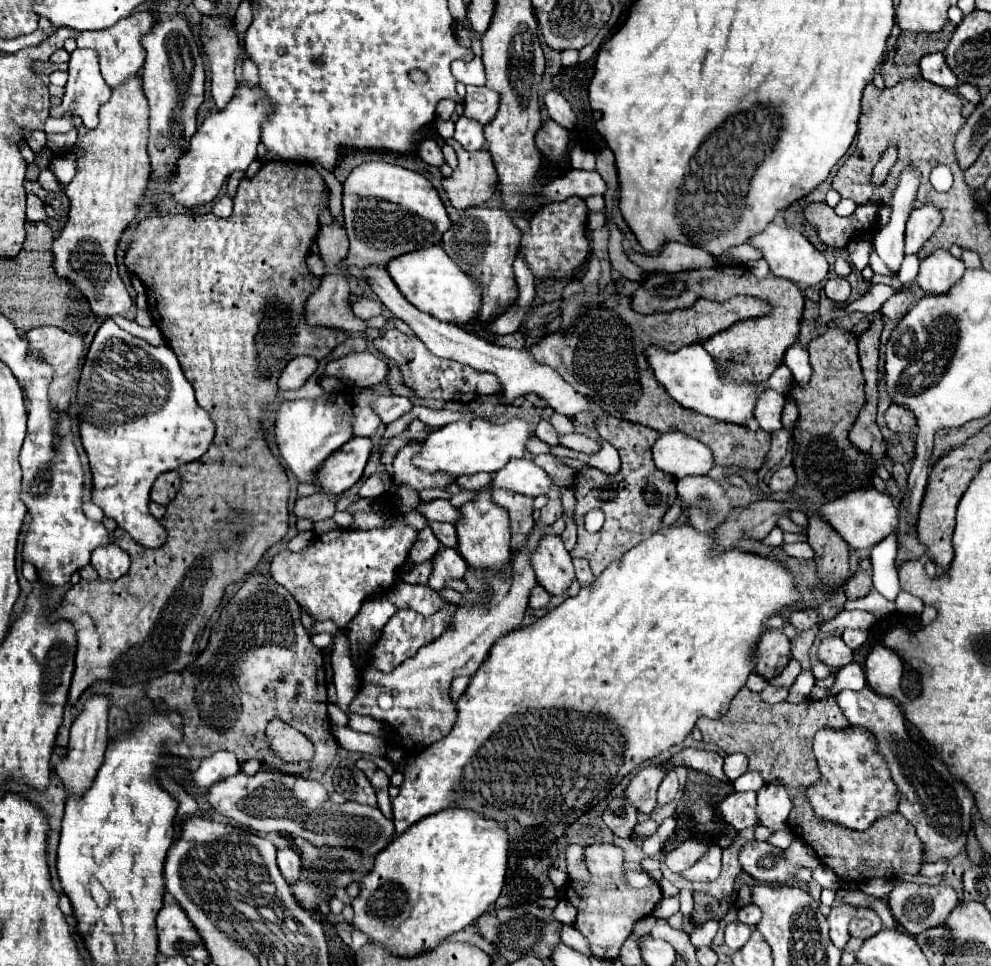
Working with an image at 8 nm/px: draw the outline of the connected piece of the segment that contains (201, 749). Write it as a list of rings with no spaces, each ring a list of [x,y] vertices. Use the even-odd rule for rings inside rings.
[[[262,574],[248,576],[246,582],[240,586],[240,590],[234,594],[234,598],[222,608],[220,618],[212,628],[212,638],[208,642],[208,648],[186,670],[154,678],[148,684],[146,694],[156,706],[156,710],[160,712],[176,710],[182,716],[184,736],[178,744],[168,742],[164,746],[164,752],[168,756],[180,756],[182,760],[188,760],[188,762],[200,762],[208,756],[208,752],[230,750],[236,754],[238,762],[256,758],[272,772],[300,776],[306,770],[316,770],[324,774],[330,768],[338,750],[338,744],[330,734],[330,722],[326,714],[328,696],[326,696],[322,650],[310,642],[310,634],[300,622],[300,606],[294,602],[294,596],[284,586],[276,584],[272,578]],[[272,718],[288,720],[292,728],[308,736],[308,740],[316,748],[316,754],[310,762],[284,764],[272,754],[272,750],[268,750],[264,730]]]

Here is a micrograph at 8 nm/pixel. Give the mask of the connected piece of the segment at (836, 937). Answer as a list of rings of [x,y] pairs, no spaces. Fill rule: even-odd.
[[[842,904],[842,906],[834,906],[830,916],[828,916],[828,924],[830,924],[830,940],[836,948],[844,950],[850,934],[848,934],[848,922],[852,918],[852,914],[856,912],[856,906],[852,904]]]

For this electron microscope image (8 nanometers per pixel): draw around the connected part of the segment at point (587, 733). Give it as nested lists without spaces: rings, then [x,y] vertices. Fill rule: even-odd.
[[[688,524],[662,526],[662,530],[658,530],[652,538],[646,538],[640,546],[634,546],[620,560],[612,562],[612,566],[608,566],[600,574],[600,578],[592,582],[590,588],[582,588],[578,596],[566,598],[560,606],[550,610],[532,626],[516,628],[510,634],[496,640],[488,658],[472,676],[466,692],[458,700],[458,706],[456,706],[458,716],[450,734],[442,738],[440,742],[428,746],[422,754],[418,754],[404,768],[402,772],[404,782],[400,786],[400,794],[392,800],[396,834],[402,834],[406,828],[416,824],[418,820],[430,814],[448,810],[452,806],[480,812],[478,810],[480,806],[490,804],[490,806],[504,810],[510,818],[514,818],[524,828],[542,826],[544,830],[552,832],[556,838],[562,838],[570,824],[574,824],[582,814],[586,814],[590,808],[602,802],[608,796],[606,792],[618,786],[620,780],[628,776],[636,766],[640,766],[644,760],[650,760],[676,744],[682,744],[684,738],[692,732],[700,716],[708,716],[708,718],[724,716],[732,698],[746,684],[746,678],[750,676],[750,670],[754,666],[754,646],[760,638],[760,632],[766,630],[764,620],[774,616],[780,608],[790,606],[792,602],[800,600],[802,594],[794,588],[792,574],[780,562],[774,562],[756,554],[746,554],[736,548],[724,554],[712,556],[710,552],[714,548],[712,546],[714,534],[716,530],[700,534],[698,530],[692,530]]]

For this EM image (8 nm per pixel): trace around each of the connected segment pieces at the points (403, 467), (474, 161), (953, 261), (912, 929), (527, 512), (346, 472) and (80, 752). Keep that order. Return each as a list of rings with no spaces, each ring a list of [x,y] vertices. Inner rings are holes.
[[[410,442],[396,454],[392,464],[396,486],[408,484],[420,492],[422,488],[444,490],[450,482],[454,482],[454,478],[448,478],[446,474],[424,474],[422,470],[416,470],[416,466],[412,466],[412,454],[416,454],[416,450],[420,450],[420,442]]]
[[[448,142],[458,154],[458,166],[454,168],[452,176],[442,180],[442,188],[448,196],[448,202],[458,208],[472,208],[480,206],[492,198],[498,176],[496,168],[492,166],[492,156],[488,150],[478,150],[476,154],[468,154],[468,150],[460,150],[456,142]]]
[[[934,250],[924,262],[920,264],[918,272],[918,286],[926,294],[948,294],[950,288],[964,276],[964,264],[958,258],[952,258],[950,252],[944,250]]]
[[[906,880],[898,882],[896,888],[888,896],[888,906],[894,918],[912,936],[920,934],[926,928],[940,926],[946,920],[946,916],[952,912],[952,908],[956,906],[956,902],[958,902],[958,894],[950,886],[944,886],[944,884],[928,886],[928,884],[916,884],[916,882],[906,882]]]
[[[496,488],[494,490],[494,500],[500,506],[506,506],[506,510],[510,512],[510,524],[512,524],[512,550],[520,550],[522,546],[526,546],[526,538],[534,526],[532,517],[533,498],[512,492],[512,490],[504,490],[504,488]]]
[[[370,438],[348,440],[336,452],[332,452],[330,458],[326,458],[326,462],[320,466],[316,474],[314,484],[320,486],[320,490],[326,496],[340,496],[362,478],[370,452],[372,452]]]
[[[92,696],[70,728],[68,754],[60,760],[60,764],[54,766],[54,772],[62,780],[68,796],[84,794],[104,762],[104,752],[108,748],[108,706],[110,702],[106,696]]]

